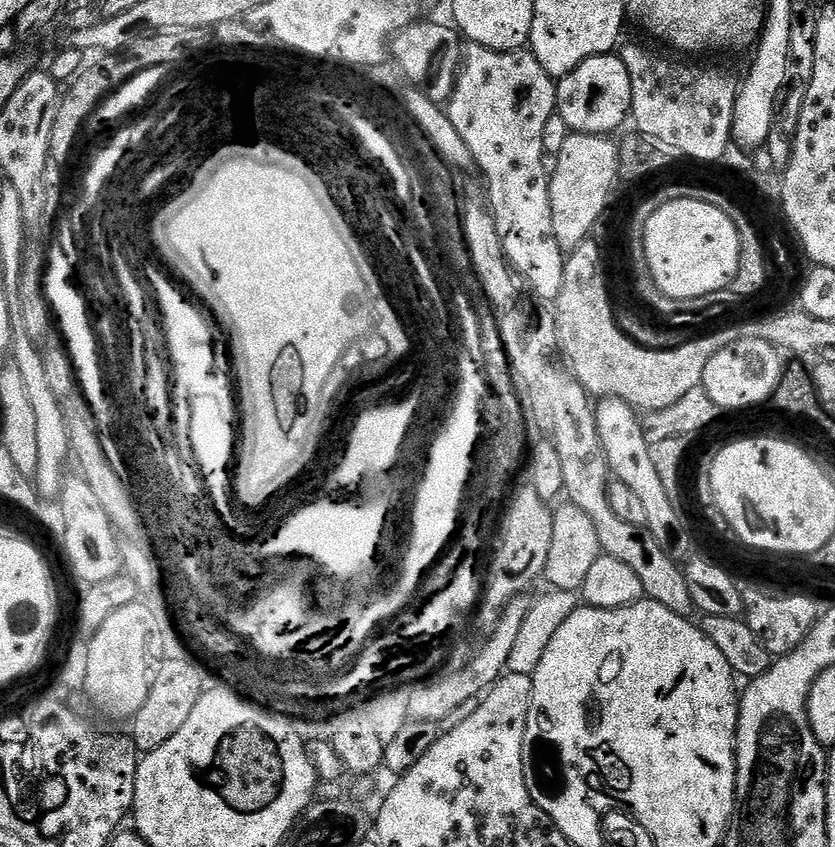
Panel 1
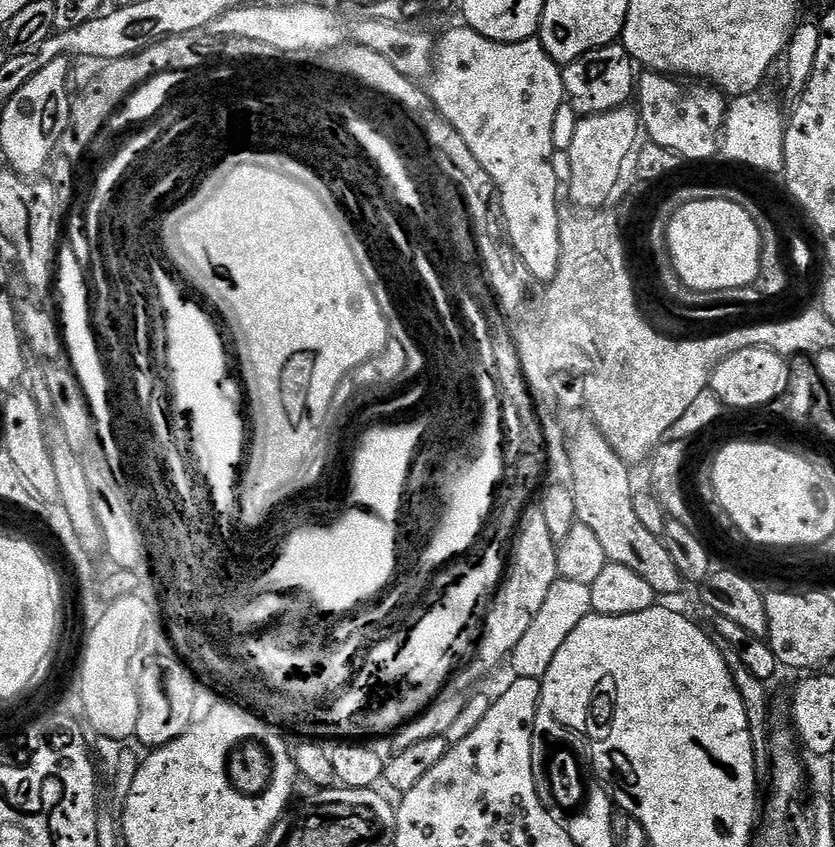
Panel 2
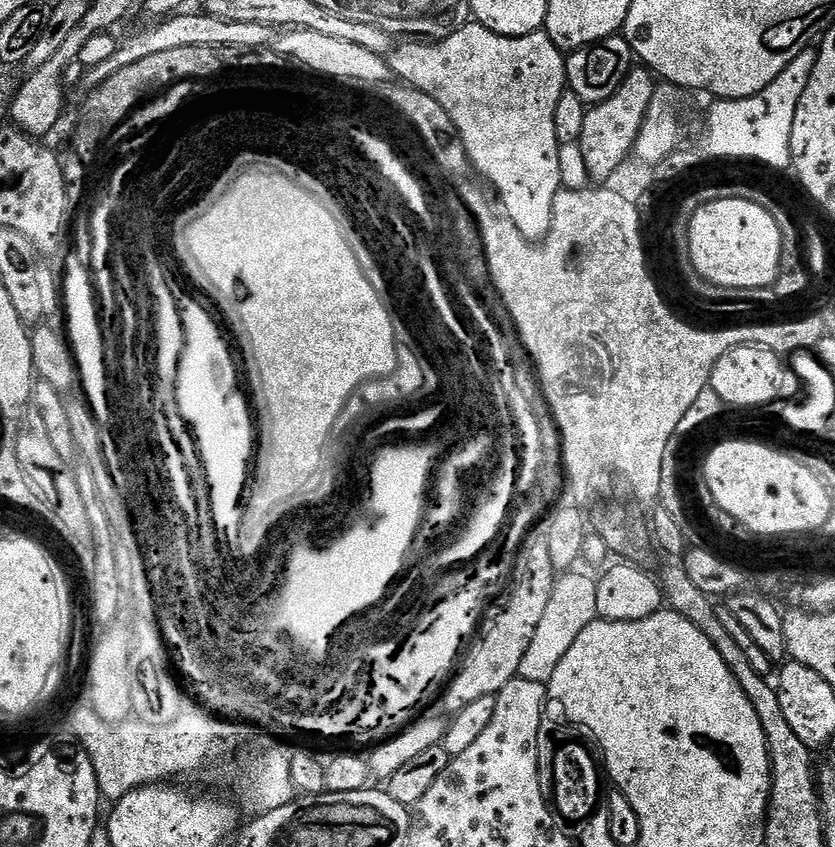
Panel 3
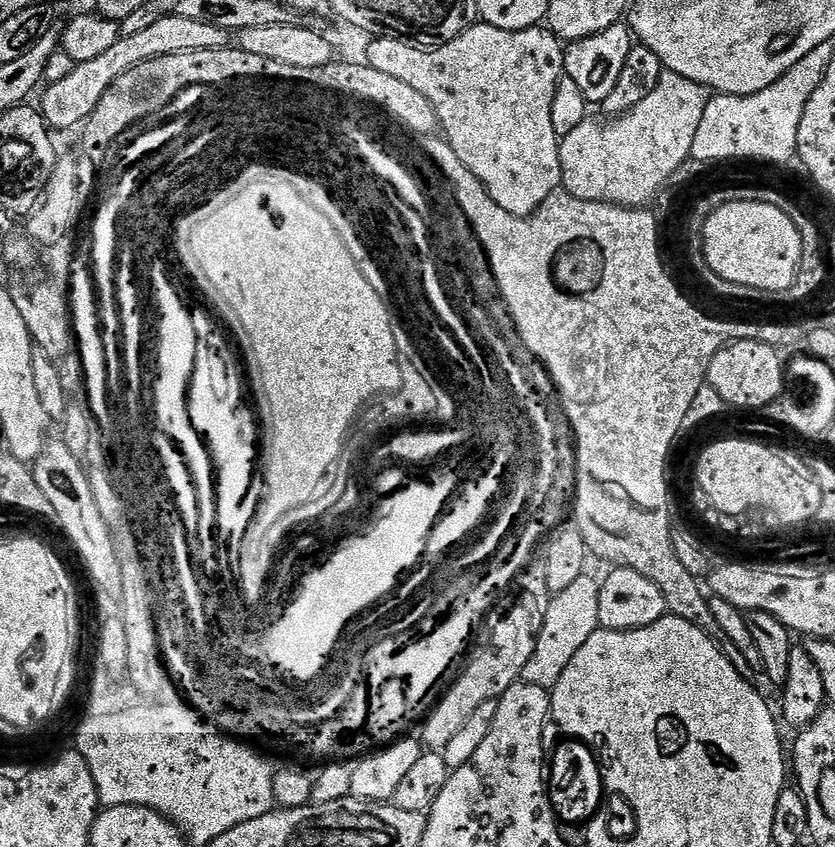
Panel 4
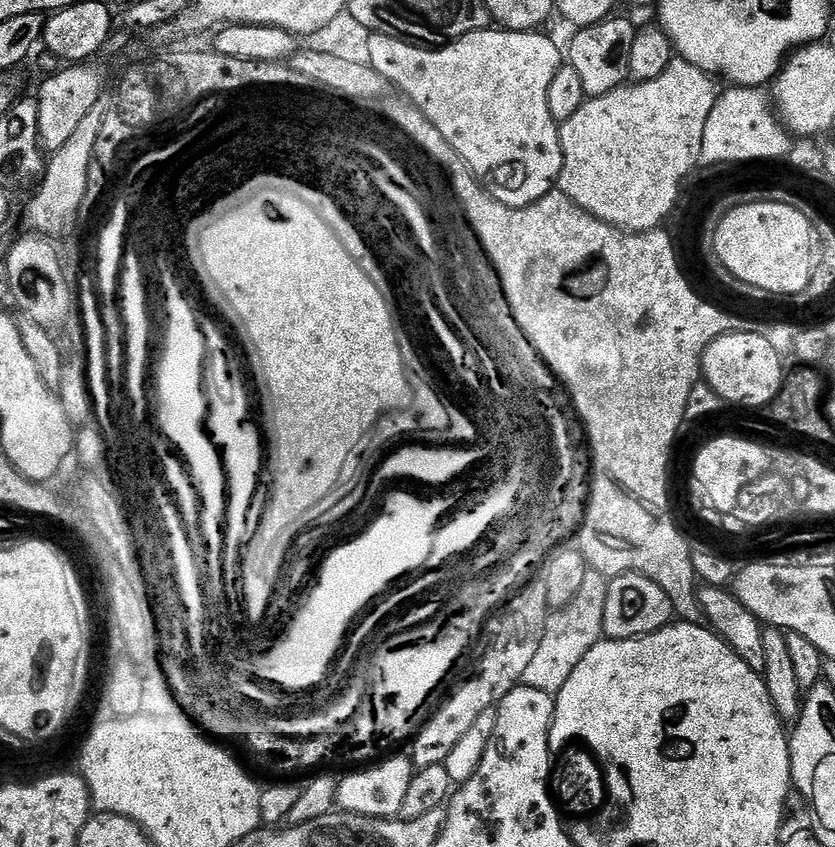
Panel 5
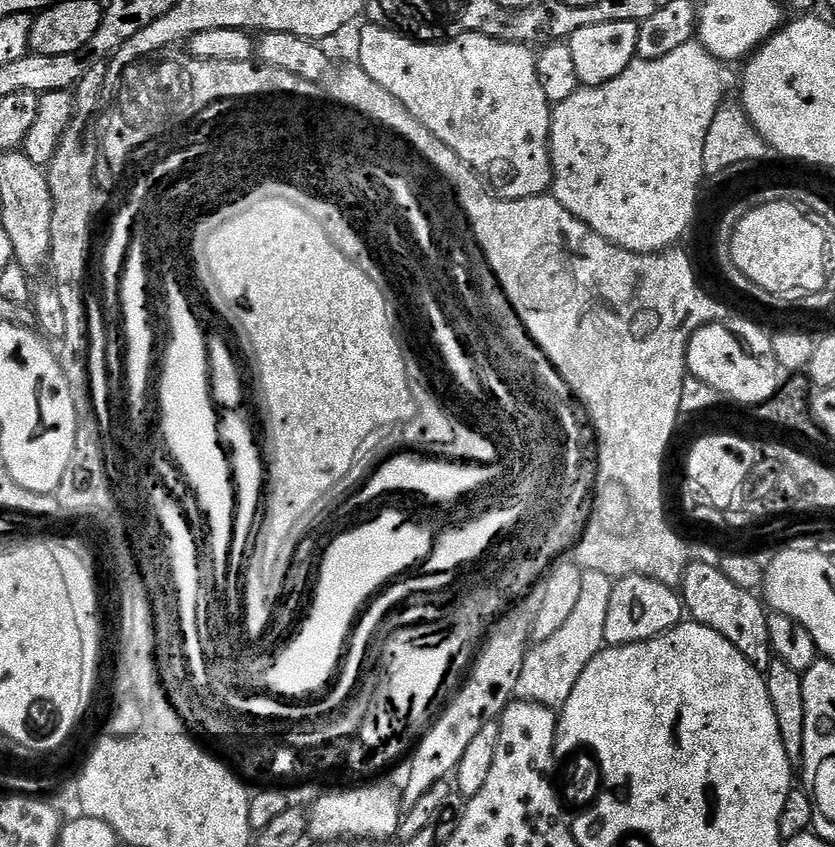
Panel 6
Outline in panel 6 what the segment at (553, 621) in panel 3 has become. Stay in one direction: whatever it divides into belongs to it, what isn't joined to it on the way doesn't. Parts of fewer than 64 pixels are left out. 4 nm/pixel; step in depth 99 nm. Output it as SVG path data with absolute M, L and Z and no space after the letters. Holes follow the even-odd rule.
M582 572L582 591L570 618L550 638L529 647L522 674L518 674L515 699L538 702L553 710L563 708L570 694L574 694L582 670L606 647L606 614L610 611L613 583L613 577L606 574Z

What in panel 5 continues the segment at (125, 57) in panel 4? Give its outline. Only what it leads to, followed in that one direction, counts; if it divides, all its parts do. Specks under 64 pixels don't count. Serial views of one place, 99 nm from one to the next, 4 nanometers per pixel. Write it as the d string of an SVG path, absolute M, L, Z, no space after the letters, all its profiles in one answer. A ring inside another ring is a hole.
M76 62L64 66L57 76L48 76L40 84L40 93L34 96L38 106L38 134L40 147L51 154L62 150L62 145L74 135L74 130L94 106L101 103L104 92L104 76L96 68L88 68L87 63Z

